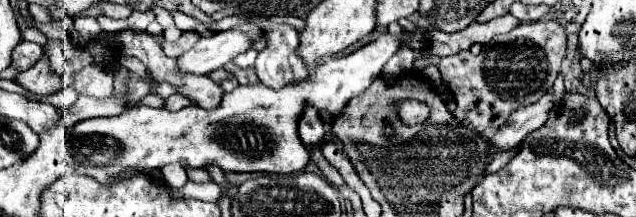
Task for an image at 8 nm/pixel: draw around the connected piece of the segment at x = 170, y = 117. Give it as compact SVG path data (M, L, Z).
M383 33L377 41L361 47L359 51L347 57L333 57L315 67L307 79L301 83L291 83L281 89L265 87L263 83L255 85L239 85L231 93L225 93L219 107L203 109L197 103L181 111L167 111L167 109L153 109L153 107L137 107L121 117L101 117L77 123L69 131L69 165L75 173L87 175L97 179L99 183L115 183L117 179L133 179L133 177L151 177L161 179L161 169L167 163L183 163L191 169L205 169L205 167L219 167L225 173L275 173L275 175L291 175L301 173L309 163L309 153L297 135L297 123L305 111L305 107L315 107L327 115L341 115L347 103L363 93L383 71L383 65L391 59L391 55L401 45L401 39L393 37L391 33Z

